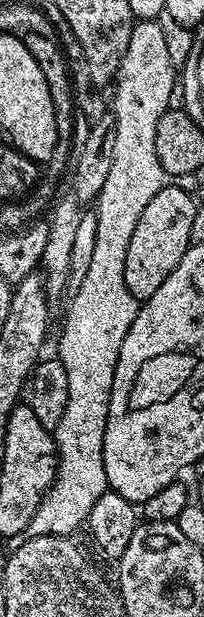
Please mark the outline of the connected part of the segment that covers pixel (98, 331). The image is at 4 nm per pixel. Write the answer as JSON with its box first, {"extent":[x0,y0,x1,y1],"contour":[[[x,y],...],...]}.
{"extent":[25,20,176,539],"contour":[[[157,20],[135,21],[132,40],[128,40],[124,60],[118,69],[116,85],[114,98],[118,101],[118,110],[114,119],[118,129],[118,147],[112,151],[112,168],[108,172],[108,180],[104,180],[104,188],[92,206],[96,216],[96,245],[88,272],[84,275],[84,284],[73,291],[71,298],[74,299],[62,324],[62,335],[58,338],[56,350],[56,357],[64,364],[64,372],[68,372],[68,408],[64,408],[64,416],[52,432],[54,441],[58,443],[58,469],[46,499],[40,508],[36,508],[36,516],[32,516],[28,524],[25,533],[27,539],[73,535],[73,530],[77,526],[79,529],[85,523],[88,512],[92,512],[92,504],[96,504],[96,500],[100,500],[100,496],[104,496],[108,489],[104,472],[104,428],[108,420],[112,380],[116,372],[116,360],[120,356],[120,344],[124,344],[124,336],[128,336],[128,328],[132,328],[132,320],[136,320],[140,305],[139,299],[128,292],[128,284],[124,284],[128,240],[132,240],[136,220],[140,220],[140,212],[144,212],[148,200],[152,200],[152,196],[156,196],[156,192],[160,192],[160,188],[168,182],[168,175],[156,156],[156,124],[160,116],[171,109],[170,97],[176,94],[176,68],[168,58],[167,44]]]}

